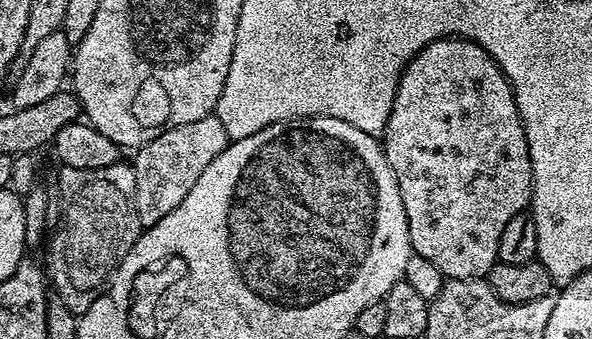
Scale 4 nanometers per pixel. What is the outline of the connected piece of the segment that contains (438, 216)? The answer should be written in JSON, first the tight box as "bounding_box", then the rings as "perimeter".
{"bounding_box":[383,38,533,280],"perimeter":[[[450,38],[448,40],[432,40],[419,55],[405,68],[395,94],[395,102],[391,106],[391,114],[387,118],[383,137],[385,157],[395,174],[395,182],[399,186],[399,198],[403,198],[403,210],[407,214],[407,230],[413,252],[427,258],[445,278],[450,280],[479,280],[488,277],[493,265],[498,263],[499,238],[507,227],[507,222],[515,218],[515,214],[526,211],[533,198],[533,171],[531,170],[531,154],[527,146],[527,134],[523,130],[523,122],[519,118],[519,110],[515,106],[515,94],[503,74],[503,70],[493,60],[483,46],[473,40]]]}

